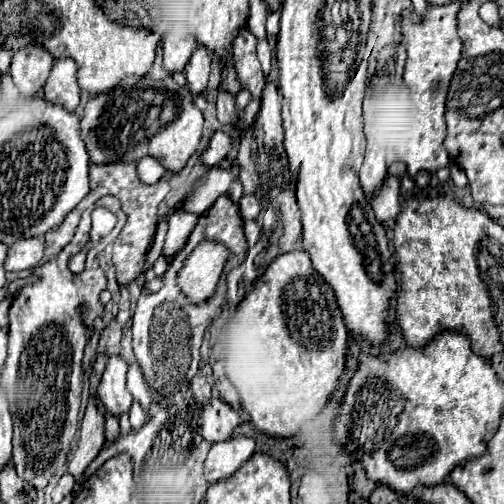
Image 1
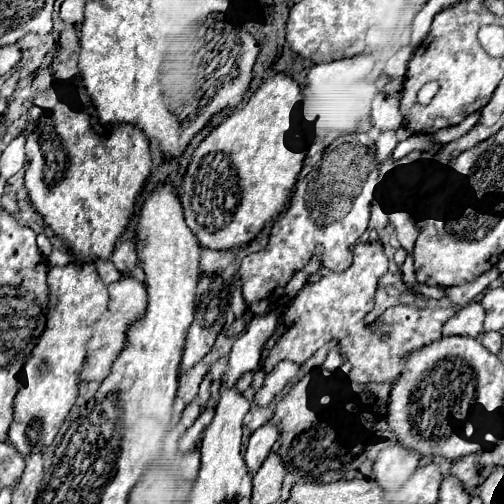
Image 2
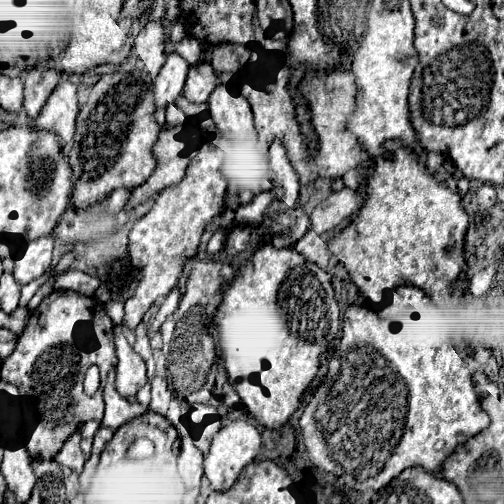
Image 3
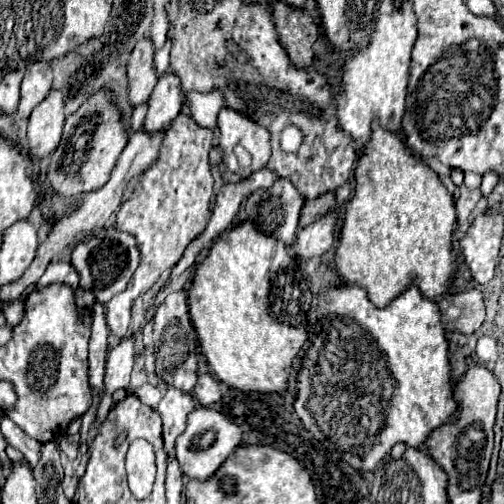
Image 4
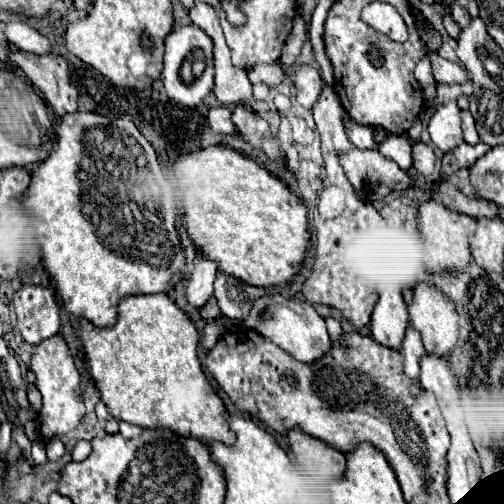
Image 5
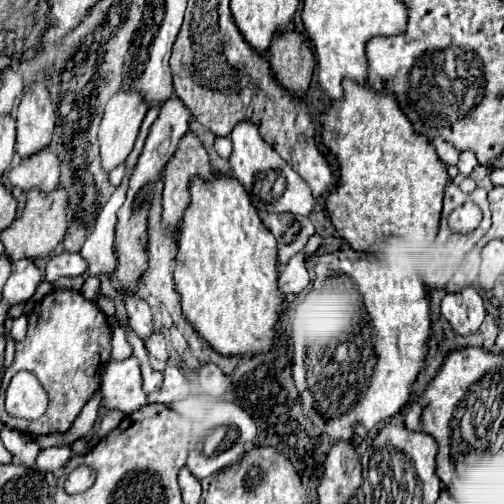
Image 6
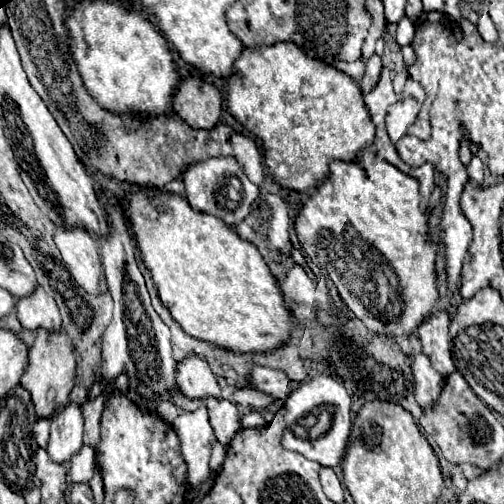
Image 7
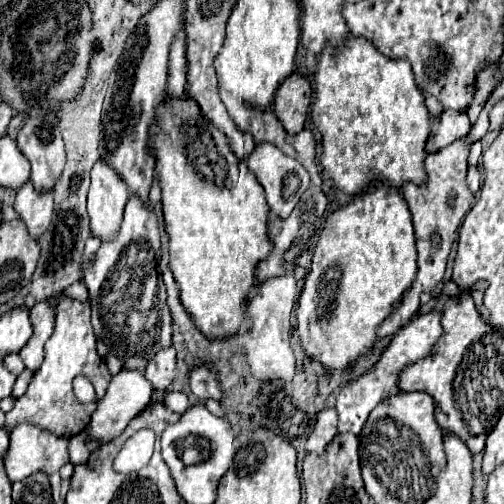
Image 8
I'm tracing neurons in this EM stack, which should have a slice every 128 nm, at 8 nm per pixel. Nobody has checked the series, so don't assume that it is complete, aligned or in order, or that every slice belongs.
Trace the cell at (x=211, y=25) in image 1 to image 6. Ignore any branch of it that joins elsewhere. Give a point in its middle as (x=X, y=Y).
(x=271, y=182)

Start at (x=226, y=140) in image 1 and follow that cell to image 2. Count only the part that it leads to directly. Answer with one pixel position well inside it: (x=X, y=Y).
(x=283, y=373)

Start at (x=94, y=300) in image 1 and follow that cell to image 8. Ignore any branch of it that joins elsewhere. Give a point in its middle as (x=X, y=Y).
(x=50, y=403)

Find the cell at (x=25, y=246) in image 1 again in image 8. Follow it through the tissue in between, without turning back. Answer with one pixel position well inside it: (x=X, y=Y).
(x=9, y=335)

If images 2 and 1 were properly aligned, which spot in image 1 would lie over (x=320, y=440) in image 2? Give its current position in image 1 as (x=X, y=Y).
(x=129, y=115)

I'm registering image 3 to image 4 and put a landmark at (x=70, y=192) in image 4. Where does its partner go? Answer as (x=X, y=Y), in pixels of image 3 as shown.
(x=81, y=203)

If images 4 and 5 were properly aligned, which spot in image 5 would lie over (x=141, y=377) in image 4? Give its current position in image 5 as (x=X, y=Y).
(x=279, y=92)

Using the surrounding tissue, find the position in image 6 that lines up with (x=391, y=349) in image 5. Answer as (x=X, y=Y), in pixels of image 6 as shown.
(x=181, y=93)

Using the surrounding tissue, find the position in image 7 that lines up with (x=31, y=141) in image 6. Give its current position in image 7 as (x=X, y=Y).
(x=5, y=275)

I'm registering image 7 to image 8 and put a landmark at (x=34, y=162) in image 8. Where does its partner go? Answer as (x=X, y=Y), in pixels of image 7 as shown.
(x=20, y=286)

